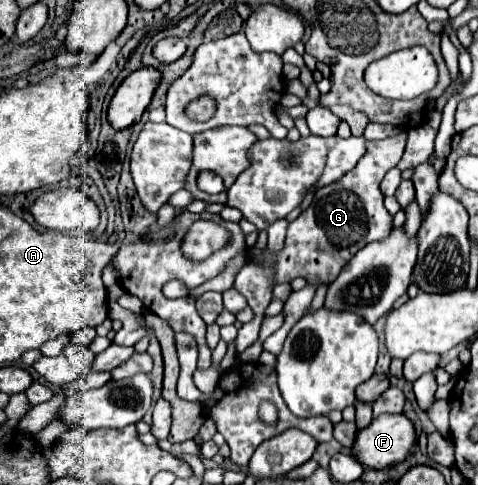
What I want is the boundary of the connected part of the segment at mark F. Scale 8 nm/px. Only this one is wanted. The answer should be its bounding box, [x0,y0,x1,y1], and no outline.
[352,415,416,469]

